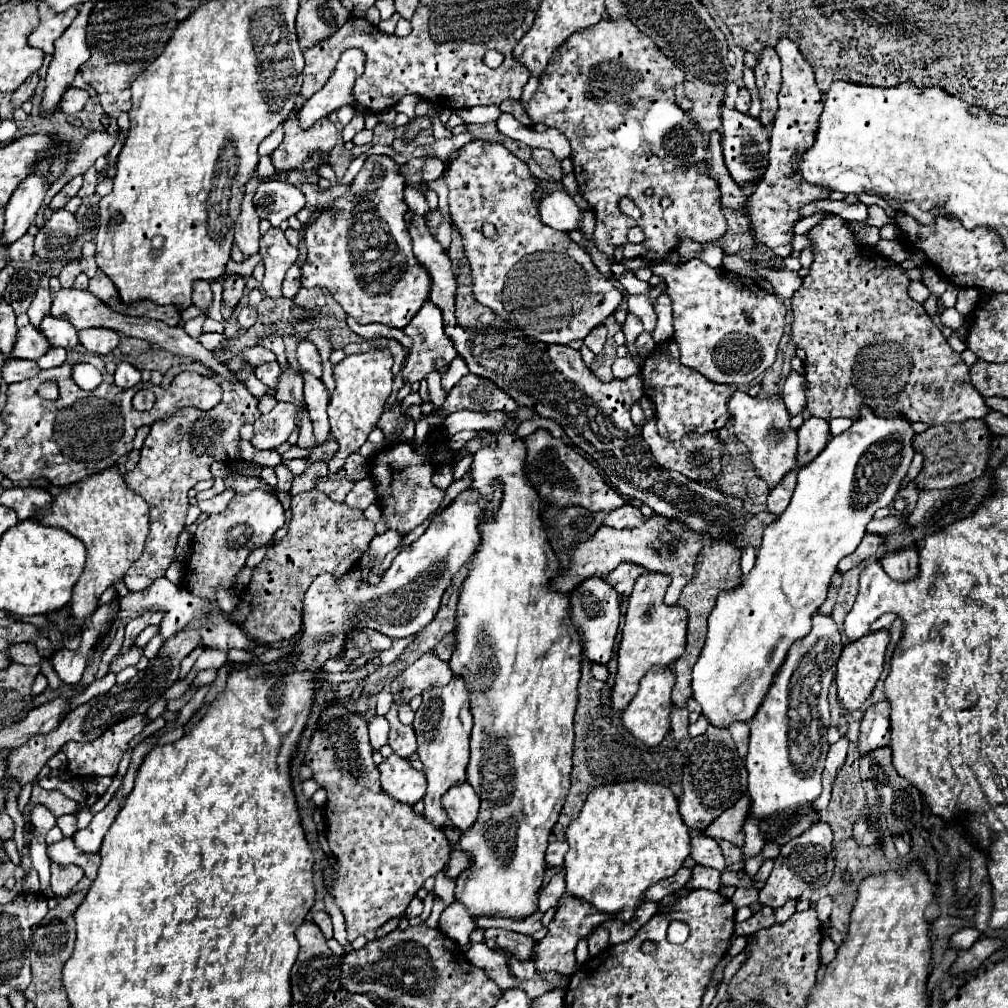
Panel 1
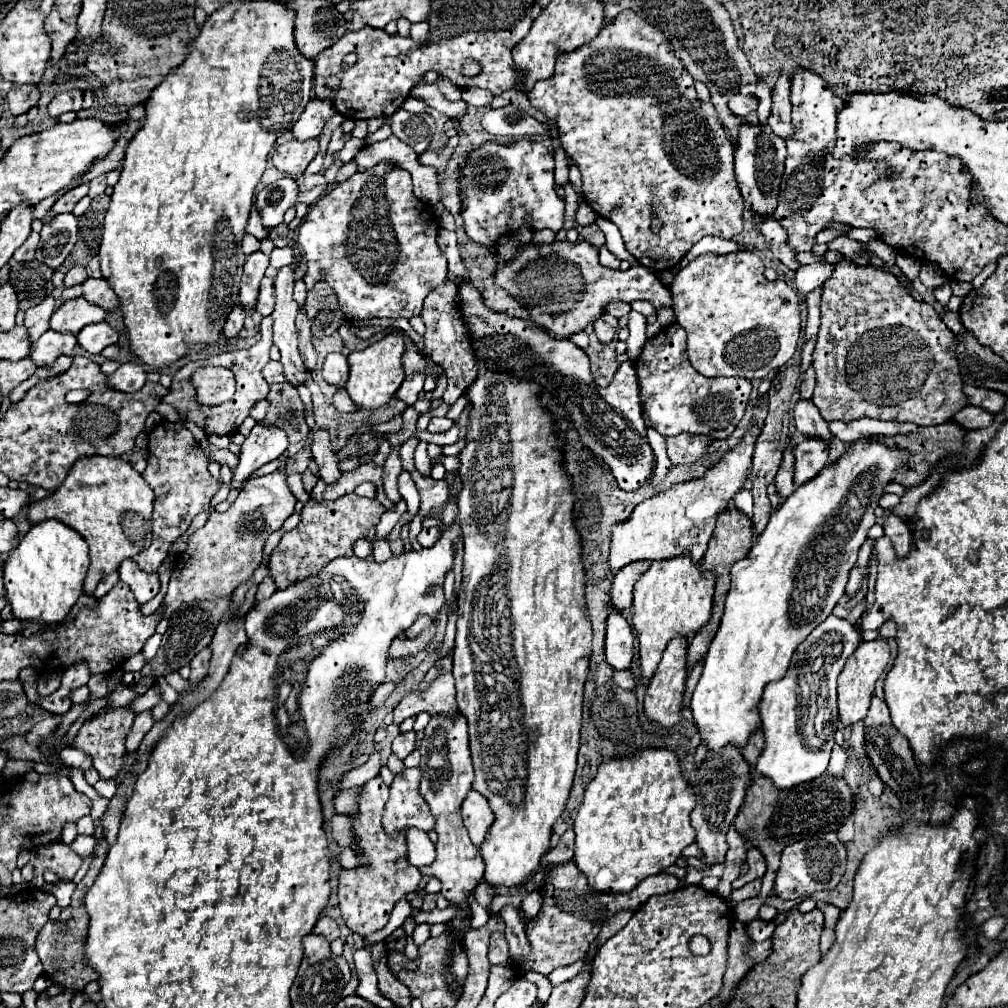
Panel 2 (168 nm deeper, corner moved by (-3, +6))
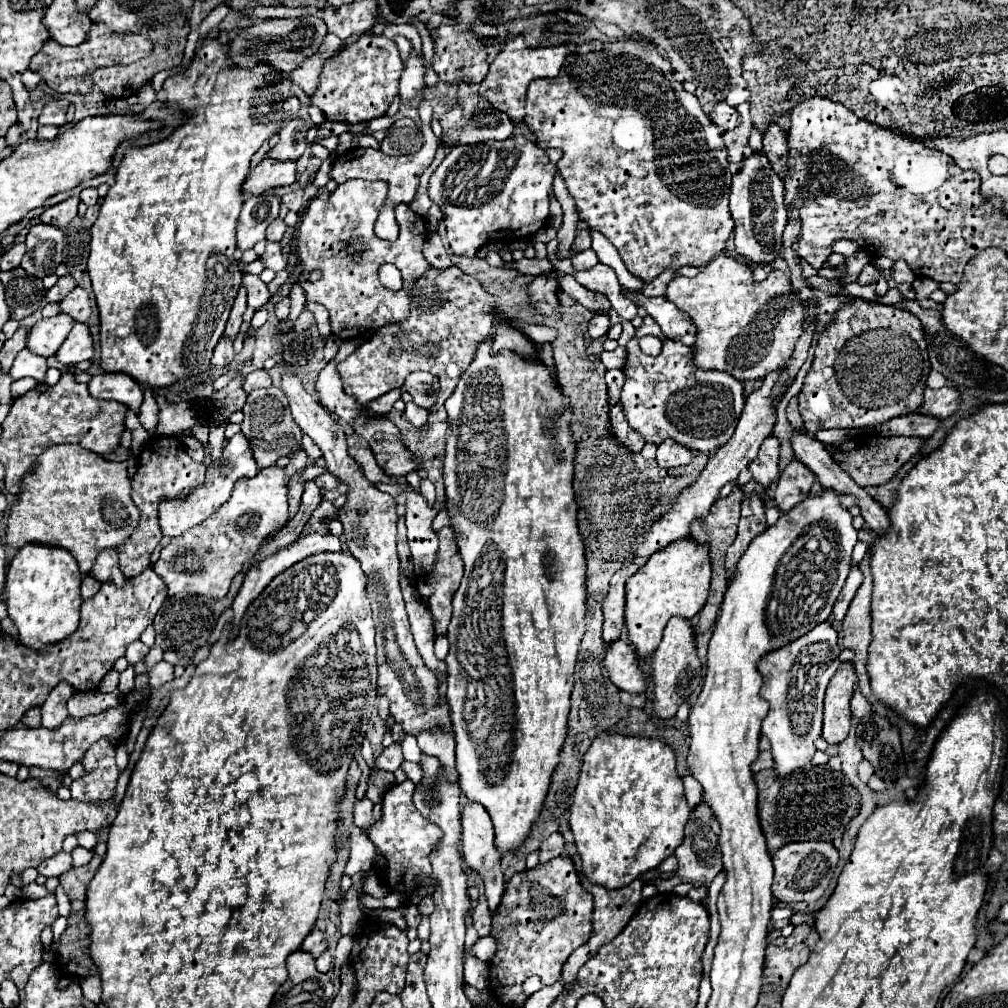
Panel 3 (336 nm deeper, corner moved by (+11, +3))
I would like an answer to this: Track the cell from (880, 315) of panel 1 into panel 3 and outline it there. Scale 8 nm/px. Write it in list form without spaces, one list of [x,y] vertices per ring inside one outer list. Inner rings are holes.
[[[852,298],[818,334],[814,362],[798,394],[804,428],[814,436],[822,428],[870,428],[890,418],[920,412],[928,374],[922,322],[902,308]]]

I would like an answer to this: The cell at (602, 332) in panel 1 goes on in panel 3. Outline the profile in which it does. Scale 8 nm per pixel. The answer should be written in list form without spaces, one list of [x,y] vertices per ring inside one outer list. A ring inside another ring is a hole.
[[[596,314],[590,322],[588,322],[588,334],[590,334],[590,338],[602,338],[606,332],[608,332],[608,328],[610,328],[610,322],[608,322],[608,316],[604,316],[604,314]]]

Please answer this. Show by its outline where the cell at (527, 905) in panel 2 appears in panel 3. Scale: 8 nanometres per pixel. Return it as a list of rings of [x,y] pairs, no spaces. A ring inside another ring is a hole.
[[[484,936],[478,938],[478,942],[474,944],[474,956],[478,956],[482,962],[490,962],[490,958],[494,958],[496,954],[496,942],[492,936]]]

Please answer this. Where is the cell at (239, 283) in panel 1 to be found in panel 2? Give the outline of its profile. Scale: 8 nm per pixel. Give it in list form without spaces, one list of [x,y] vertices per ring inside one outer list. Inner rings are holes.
[[[234,307],[234,311],[228,315],[226,325],[224,325],[226,339],[236,339],[238,337],[238,333],[244,327],[244,319],[246,319],[246,311],[242,307]]]

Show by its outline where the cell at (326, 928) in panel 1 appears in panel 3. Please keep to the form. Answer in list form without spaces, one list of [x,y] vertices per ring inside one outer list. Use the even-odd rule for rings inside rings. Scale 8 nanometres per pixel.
[[[312,928],[312,932],[306,936],[306,940],[302,942],[300,948],[310,952],[314,958],[318,958],[326,950],[326,938],[318,928]]]

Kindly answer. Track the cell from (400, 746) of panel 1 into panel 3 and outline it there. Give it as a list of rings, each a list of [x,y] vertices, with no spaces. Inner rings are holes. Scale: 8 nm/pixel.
[[[390,744],[388,748],[384,748],[384,752],[378,756],[376,760],[376,766],[380,770],[386,770],[386,772],[394,772],[400,764],[402,764],[402,750],[400,750],[400,744]]]

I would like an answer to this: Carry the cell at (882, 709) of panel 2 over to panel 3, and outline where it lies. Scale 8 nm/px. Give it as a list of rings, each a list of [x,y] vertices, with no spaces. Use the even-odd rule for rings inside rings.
[[[856,688],[856,692],[854,692],[854,698],[852,698],[852,720],[854,722],[858,722],[860,718],[864,718],[866,714],[870,714],[872,712],[872,708],[870,708],[870,704],[866,702],[866,698],[858,692],[858,688]]]

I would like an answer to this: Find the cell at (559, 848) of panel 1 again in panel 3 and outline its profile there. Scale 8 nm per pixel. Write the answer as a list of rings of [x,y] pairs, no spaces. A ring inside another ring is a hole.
[[[560,832],[550,834],[550,836],[542,842],[542,846],[540,846],[540,864],[550,862],[552,858],[560,856],[562,850],[564,850],[564,838],[562,838],[562,834],[560,834]]]

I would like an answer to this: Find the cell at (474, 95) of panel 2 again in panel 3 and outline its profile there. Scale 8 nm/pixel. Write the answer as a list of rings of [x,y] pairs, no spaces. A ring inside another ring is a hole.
[[[522,34],[514,36],[510,42],[502,46],[502,52],[496,56],[496,60],[490,64],[490,72],[486,74],[478,94],[486,98],[494,108],[506,112],[514,122],[520,122],[524,118],[524,100],[526,100],[526,88],[536,78],[554,78],[568,54],[568,46],[544,46],[544,48],[528,48]]]

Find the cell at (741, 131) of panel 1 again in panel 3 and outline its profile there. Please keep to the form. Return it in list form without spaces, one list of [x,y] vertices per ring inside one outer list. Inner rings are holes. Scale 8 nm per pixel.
[[[752,152],[750,156],[746,156],[742,160],[742,168],[732,176],[732,184],[730,184],[730,214],[736,222],[734,226],[734,242],[736,242],[736,250],[738,254],[746,256],[754,266],[756,264],[766,264],[774,258],[778,258],[778,248],[782,246],[782,230],[786,226],[786,208],[782,202],[782,180],[780,176],[774,172],[772,164],[768,162],[764,152]]]

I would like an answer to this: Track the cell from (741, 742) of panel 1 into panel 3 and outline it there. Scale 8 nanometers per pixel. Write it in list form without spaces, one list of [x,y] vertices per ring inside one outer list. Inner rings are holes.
[[[762,736],[762,738],[760,738],[760,744],[758,744],[758,748],[760,748],[760,754],[758,754],[756,762],[750,766],[750,768],[752,768],[752,772],[760,772],[760,770],[764,770],[764,768],[770,768],[770,766],[772,766],[770,742],[768,742],[768,738],[766,738],[766,736]]]

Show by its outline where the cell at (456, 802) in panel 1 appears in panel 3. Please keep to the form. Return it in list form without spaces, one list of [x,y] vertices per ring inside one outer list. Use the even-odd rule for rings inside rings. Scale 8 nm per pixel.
[[[466,804],[466,808],[460,814],[462,822],[462,854],[464,860],[468,860],[468,866],[476,872],[482,874],[484,884],[486,884],[486,898],[488,898],[488,908],[494,914],[502,902],[504,894],[504,880],[502,880],[502,868],[500,868],[500,854],[494,850],[494,830],[492,830],[492,820],[482,804]]]

